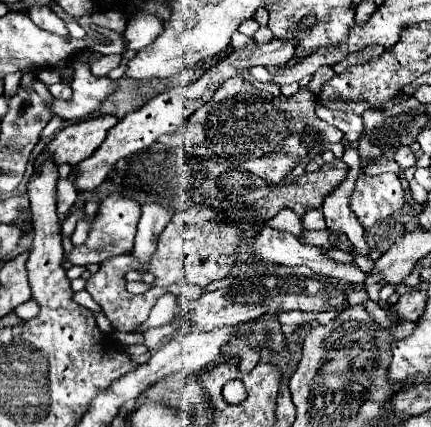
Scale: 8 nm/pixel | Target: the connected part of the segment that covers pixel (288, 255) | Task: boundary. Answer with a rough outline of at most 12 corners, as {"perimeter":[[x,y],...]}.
{"perimeter":[[264,225],[252,251],[282,265],[364,283],[358,265],[332,261],[292,233]]}

